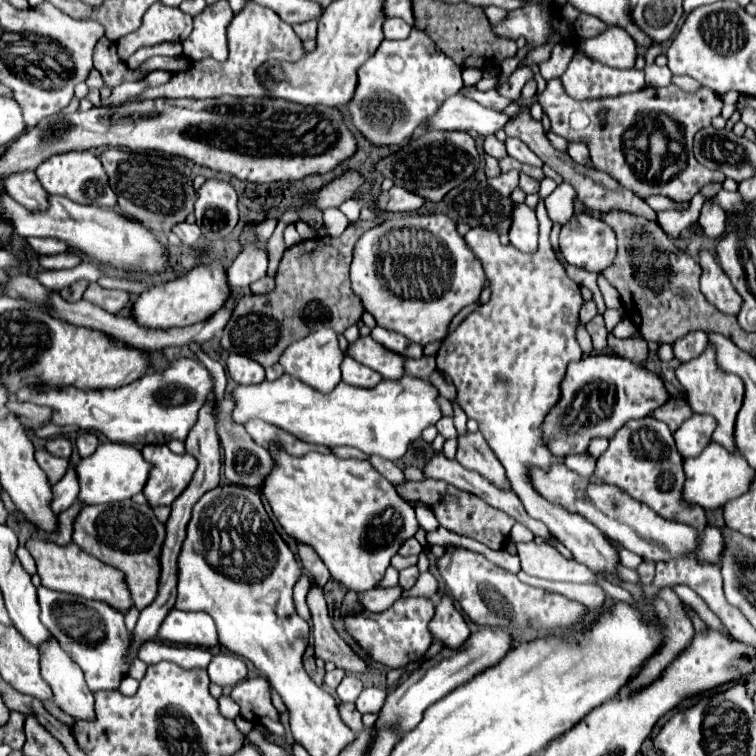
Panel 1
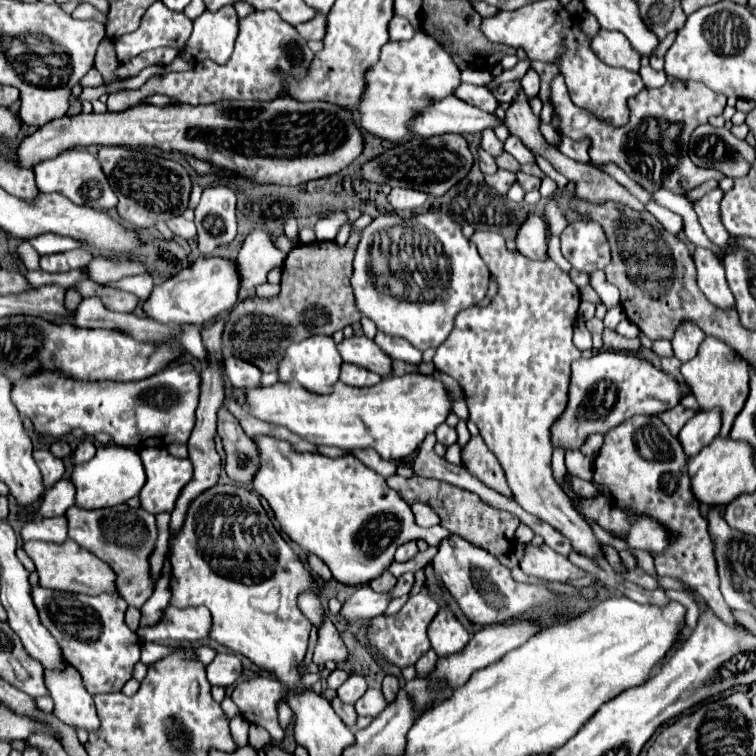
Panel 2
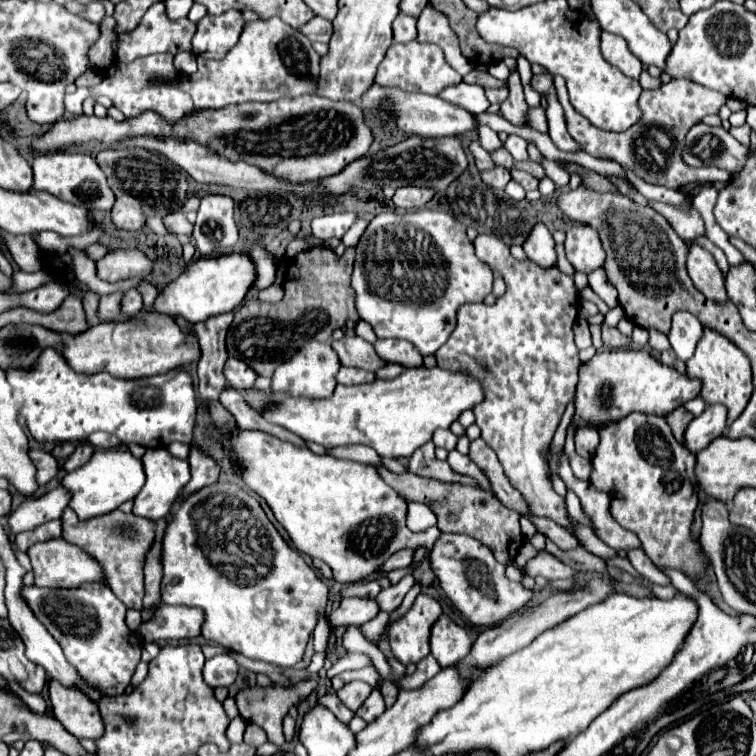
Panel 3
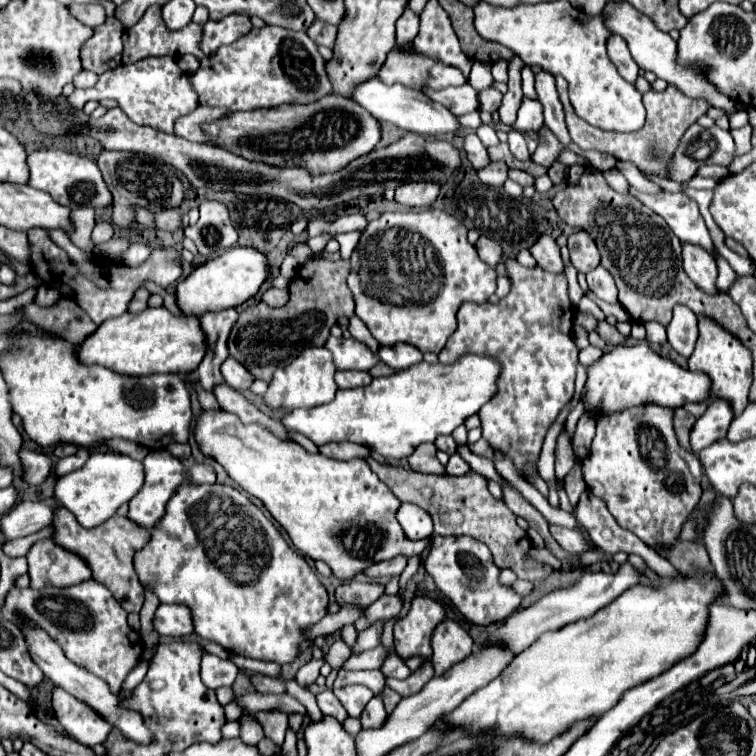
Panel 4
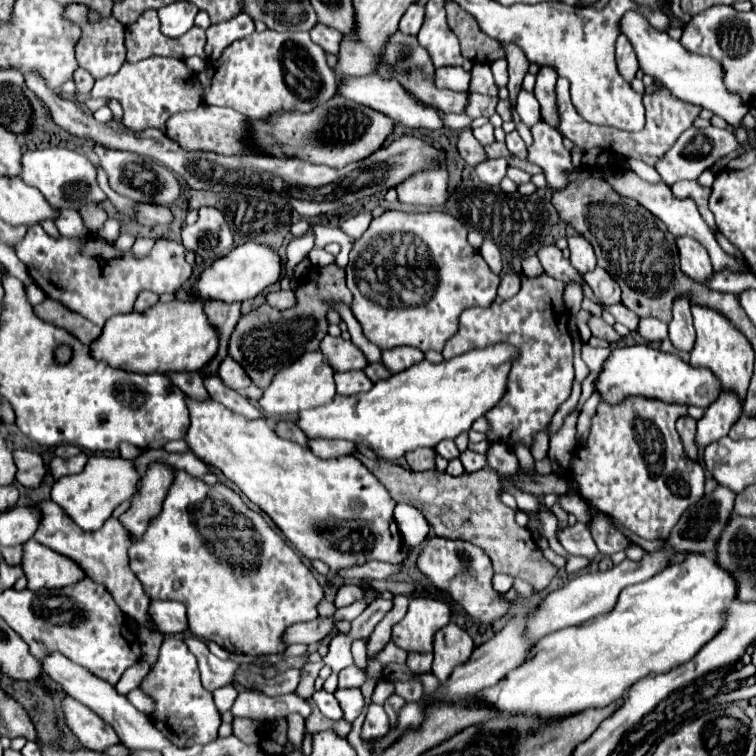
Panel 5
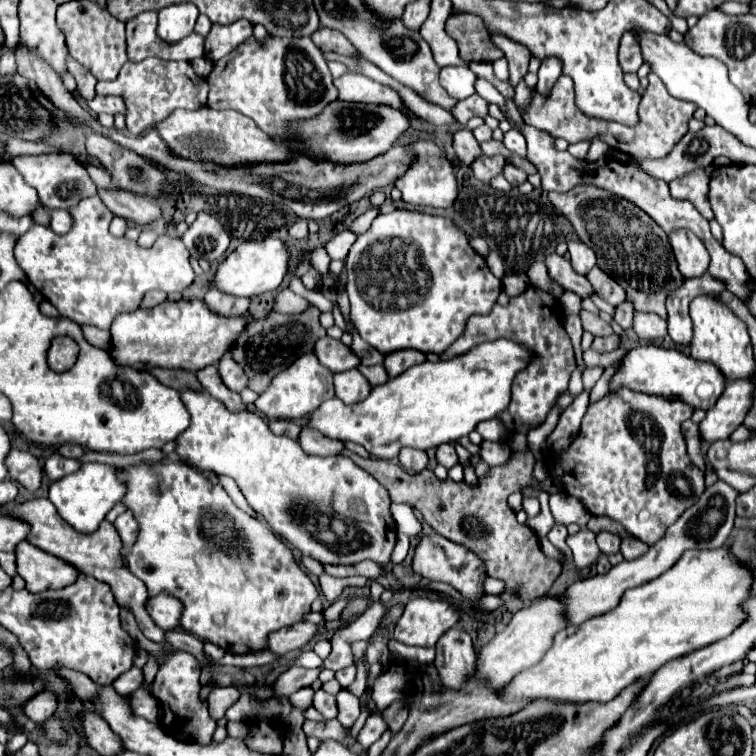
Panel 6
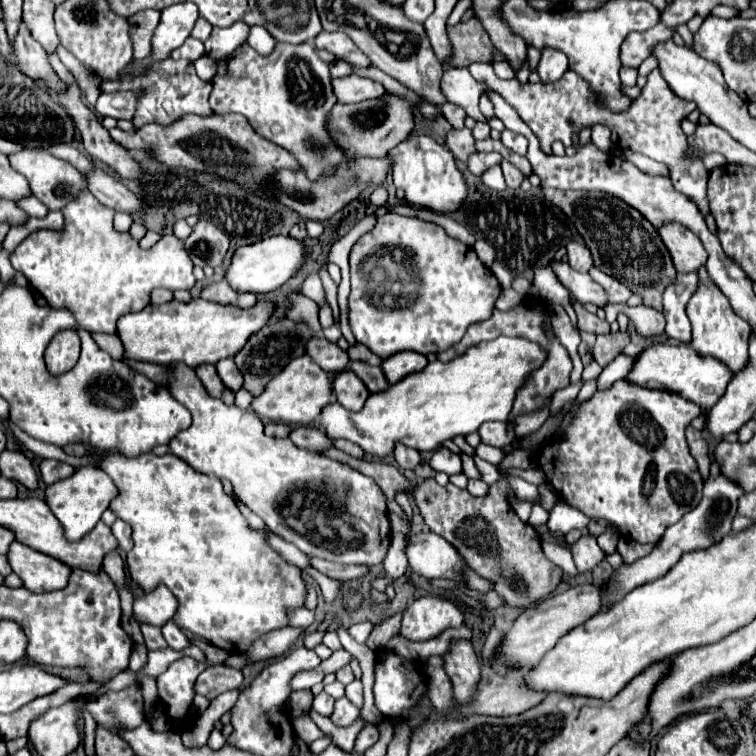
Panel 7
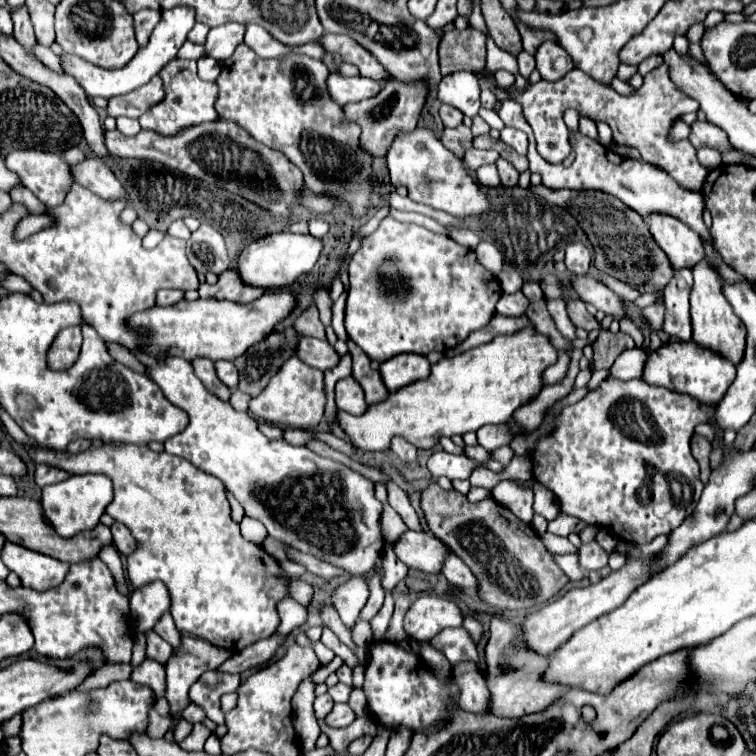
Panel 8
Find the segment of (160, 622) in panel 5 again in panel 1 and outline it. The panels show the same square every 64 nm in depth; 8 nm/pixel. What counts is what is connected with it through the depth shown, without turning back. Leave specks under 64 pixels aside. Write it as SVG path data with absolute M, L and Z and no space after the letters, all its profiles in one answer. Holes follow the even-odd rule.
M172 608L162 622L158 636L170 642L194 644L194 646L216 646L216 626L212 616L206 612L190 612Z

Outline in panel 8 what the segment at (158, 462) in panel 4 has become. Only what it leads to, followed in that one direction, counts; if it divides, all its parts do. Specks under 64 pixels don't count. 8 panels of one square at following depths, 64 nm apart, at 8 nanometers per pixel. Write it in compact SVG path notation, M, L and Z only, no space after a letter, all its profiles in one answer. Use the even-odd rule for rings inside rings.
M114 522L112 524L112 544L116 546L116 550L120 552L120 554L124 554L124 556L128 556L128 554L132 554L134 550L136 550L136 540L134 540L134 536L130 534L130 530L128 530L128 526L124 526L124 524L120 524L120 522Z

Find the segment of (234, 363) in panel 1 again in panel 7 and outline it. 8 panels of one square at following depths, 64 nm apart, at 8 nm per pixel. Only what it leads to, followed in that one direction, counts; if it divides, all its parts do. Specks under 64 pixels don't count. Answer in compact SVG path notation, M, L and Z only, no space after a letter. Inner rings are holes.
M224 358L216 364L216 370L218 370L218 376L220 380L230 388L230 390L240 390L242 388L242 380L240 380L240 370L236 368L234 360L232 358Z

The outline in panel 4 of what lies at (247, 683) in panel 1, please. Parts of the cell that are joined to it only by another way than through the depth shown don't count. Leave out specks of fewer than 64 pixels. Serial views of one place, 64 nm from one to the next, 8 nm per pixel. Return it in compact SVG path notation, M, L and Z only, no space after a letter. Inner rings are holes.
M272 710L272 712L260 712L260 714L254 714L262 728L264 728L264 736L270 738L272 742L276 742L278 746L284 744L284 734L288 730L288 716L280 710Z

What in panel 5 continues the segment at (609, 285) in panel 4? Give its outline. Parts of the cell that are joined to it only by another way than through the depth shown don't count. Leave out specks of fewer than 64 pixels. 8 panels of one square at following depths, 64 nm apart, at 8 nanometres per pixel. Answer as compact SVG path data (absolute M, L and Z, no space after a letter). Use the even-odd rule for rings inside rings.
M596 266L594 270L584 274L584 280L594 290L596 298L602 300L606 305L620 302L620 286L610 278L610 274L604 268Z

